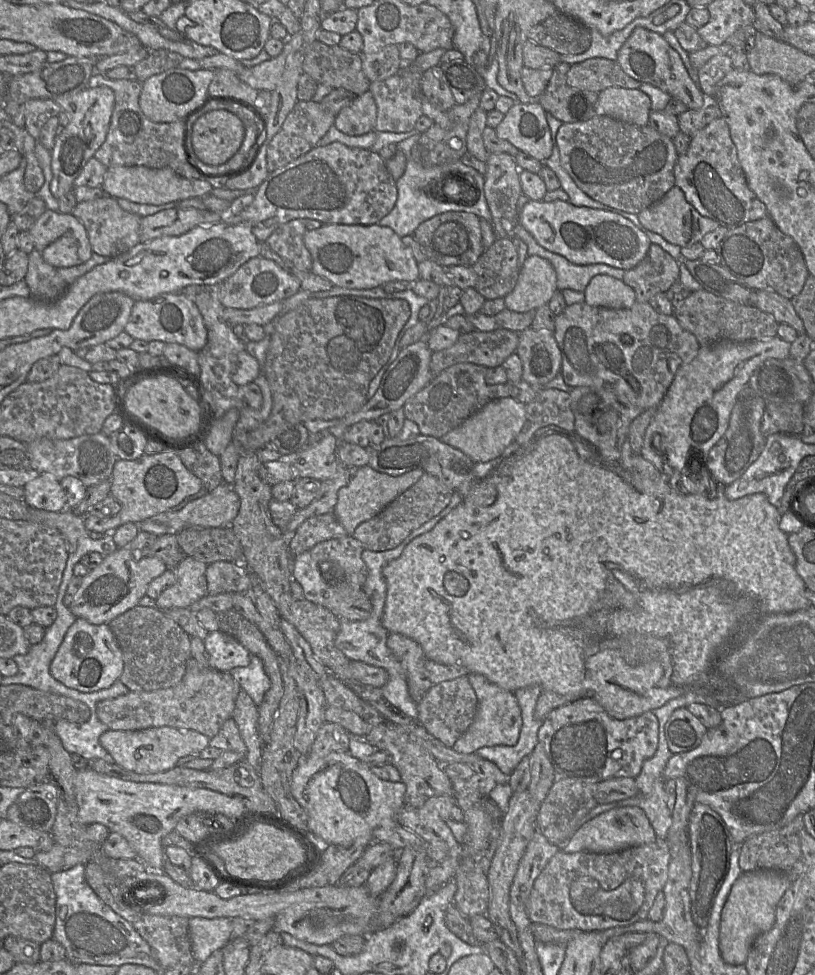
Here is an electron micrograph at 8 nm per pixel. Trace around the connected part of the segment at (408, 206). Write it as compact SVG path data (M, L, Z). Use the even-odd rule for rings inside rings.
M416 134L416 135L413 135L407 139L402 140L401 142L397 143L398 151L402 151L406 156L406 159L407 159L406 169L405 169L405 172L403 173L403 175L399 179L396 180L398 196L397 196L397 201L396 201L395 206L389 212L389 214L387 214L385 217L383 217L379 221L378 224L380 226L390 227L393 231L395 231L395 233L397 235L399 235L402 238L407 235L413 235L416 228L422 222L432 218L433 216L442 214L444 212L469 212L469 213L473 213L473 214L477 215L480 219L485 219L488 222L491 222L492 215L489 210L489 207L488 207L488 204L486 201L486 197L485 197L485 192L484 192L485 176L481 175L474 168L466 166L465 164L463 164L463 162L461 160L457 160L455 162L450 162L450 163L444 163L441 165L435 165L435 166L431 166L431 167L423 167L421 164L415 162L411 157L411 149L413 146L415 146L417 144L418 140L419 140L419 134ZM456 169L464 169L464 170L470 172L475 177L475 179L471 180L471 181L474 183L475 187L479 190L480 195L479 196L475 195L475 193L473 191L473 197L476 197L476 201L475 201L474 205L464 205L463 204L463 203L465 203L465 201L467 201L467 203L470 202L466 199L467 196L469 198L470 195L461 195L460 197L458 196L458 197L450 198L449 196L447 196L445 194L444 189L441 189L440 193L438 195L436 194L435 189L439 185L445 186L447 184L446 182L450 179L448 177L445 177L444 175L446 173L452 172Z

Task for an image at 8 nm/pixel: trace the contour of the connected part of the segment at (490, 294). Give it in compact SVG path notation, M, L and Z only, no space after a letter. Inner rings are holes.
M497 238L472 267L477 274L475 289L486 299L504 298L515 287L521 266L518 252L511 238Z

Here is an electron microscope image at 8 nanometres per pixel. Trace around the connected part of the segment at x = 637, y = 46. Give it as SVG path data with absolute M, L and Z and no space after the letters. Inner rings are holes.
M642 27L634 29L618 51L616 62L631 78L661 89L672 98L682 101L688 109L700 109L708 103L701 89L689 76L680 55L668 44L663 35Z

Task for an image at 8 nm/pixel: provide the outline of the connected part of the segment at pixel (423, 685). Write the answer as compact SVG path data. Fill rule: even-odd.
M388 633L387 646L399 661L413 699L422 699L436 684L469 674L463 666L445 665L428 659L419 643L398 633Z

